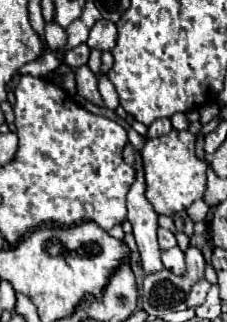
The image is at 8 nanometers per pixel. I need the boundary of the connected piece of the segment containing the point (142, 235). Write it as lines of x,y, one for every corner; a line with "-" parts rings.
136,153
136,169
138,169
138,177
126,197
126,207
128,207
126,219
132,223
134,229
134,237
142,257
142,269
146,275
152,275
162,271
164,265
160,261
160,247
156,237
158,215
152,211
152,205
144,197
144,177
142,177
144,173
142,173
140,153

